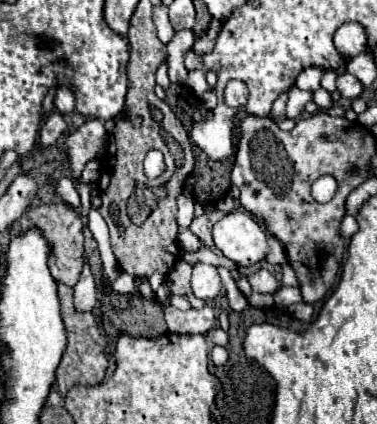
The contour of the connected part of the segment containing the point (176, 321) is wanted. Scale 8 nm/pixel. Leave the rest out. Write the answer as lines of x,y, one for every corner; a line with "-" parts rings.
168,305
164,308
164,319
168,332
176,335
206,335
216,323
216,315
208,305
188,311

